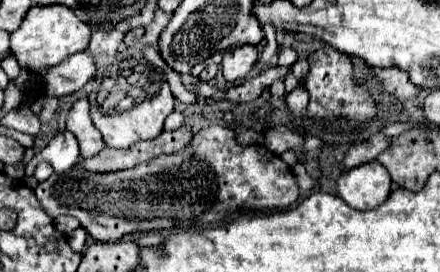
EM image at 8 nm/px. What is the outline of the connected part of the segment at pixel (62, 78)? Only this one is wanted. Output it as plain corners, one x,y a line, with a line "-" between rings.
88,51
70,55
54,67
50,67
42,75
44,83
44,95
52,97
62,97
80,91
86,83
90,83
96,75
96,63
94,57

